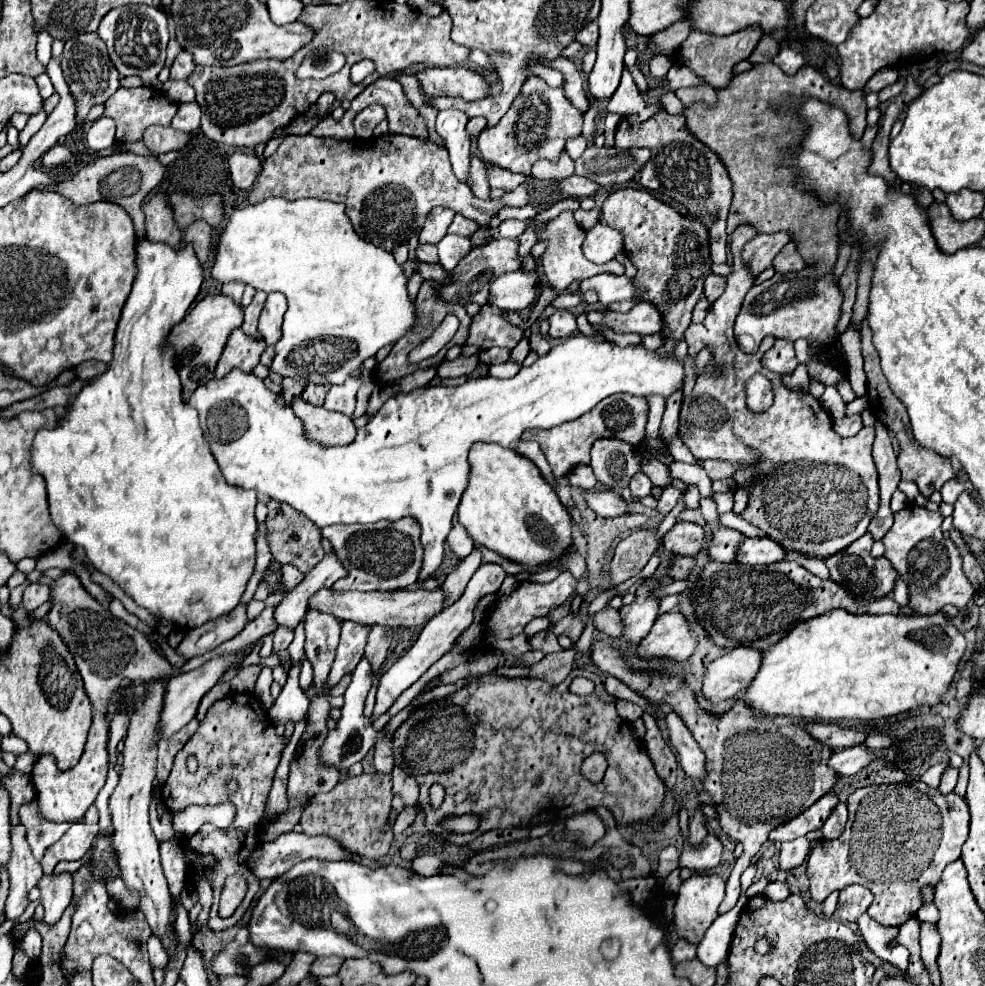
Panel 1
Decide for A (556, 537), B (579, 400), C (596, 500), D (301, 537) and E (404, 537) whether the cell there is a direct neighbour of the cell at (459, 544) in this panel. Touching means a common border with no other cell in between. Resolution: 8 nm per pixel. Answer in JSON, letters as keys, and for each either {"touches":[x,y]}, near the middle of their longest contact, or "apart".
{"A":{"touches":[467,532]},"B":{"touches":[447,534]},"C":"apart","D":"apart","E":"apart"}

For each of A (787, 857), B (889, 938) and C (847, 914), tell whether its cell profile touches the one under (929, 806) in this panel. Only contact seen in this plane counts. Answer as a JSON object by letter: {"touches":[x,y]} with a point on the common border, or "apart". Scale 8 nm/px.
{"A":{"touches":[808,853]},"B":{"touches":[879,922]},"C":{"touches":[865,887]}}

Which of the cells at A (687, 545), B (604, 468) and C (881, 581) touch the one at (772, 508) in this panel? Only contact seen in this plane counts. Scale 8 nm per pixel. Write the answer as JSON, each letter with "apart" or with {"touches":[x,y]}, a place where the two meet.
{"A":"apart","B":"apart","C":{"touches":[846,547]}}

